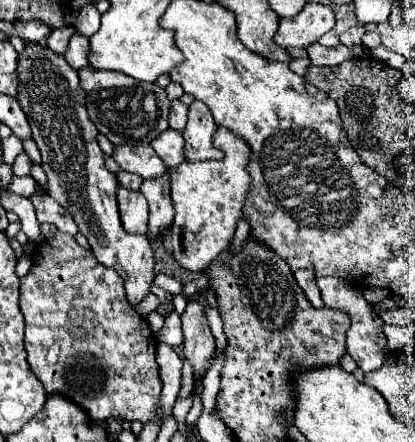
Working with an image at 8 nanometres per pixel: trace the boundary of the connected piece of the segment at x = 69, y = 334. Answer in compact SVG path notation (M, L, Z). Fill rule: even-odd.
M56 232L36 246L32 268L20 278L20 310L26 318L24 348L28 352L28 364L42 382L46 394L62 394L70 398L98 422L104 422L110 416L138 420L142 424L160 418L158 402L162 380L154 358L156 342L152 330L148 322L126 304L124 280L118 272L102 266L90 250L76 244L74 236Z

